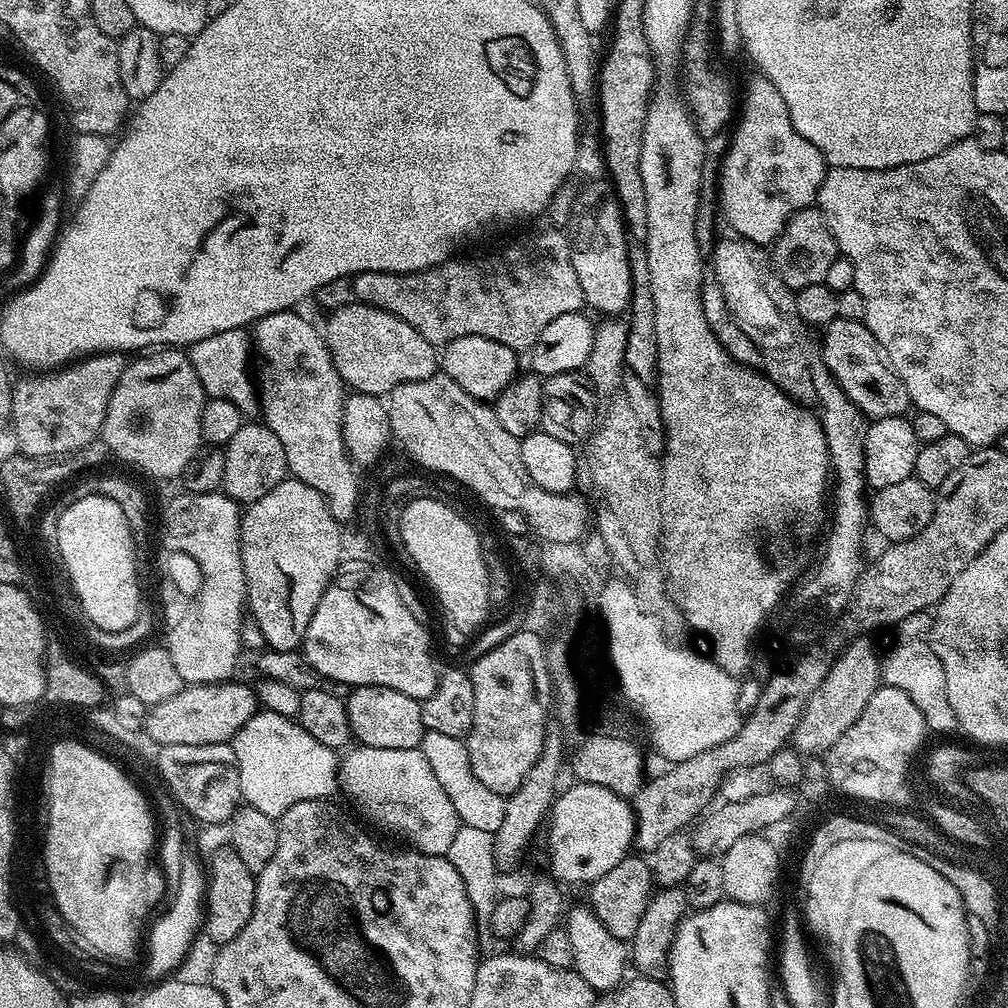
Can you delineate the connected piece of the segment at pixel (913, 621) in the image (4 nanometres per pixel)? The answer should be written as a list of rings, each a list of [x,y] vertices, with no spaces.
[[[919,612],[896,626],[898,640],[893,642],[892,649],[885,656],[883,653],[878,664],[878,676],[887,687],[898,688],[911,696],[912,702],[921,710],[924,725],[929,731],[955,733],[959,729],[959,724],[946,691],[945,671],[933,654],[931,645],[925,643],[925,637],[931,631],[932,617],[931,613]]]

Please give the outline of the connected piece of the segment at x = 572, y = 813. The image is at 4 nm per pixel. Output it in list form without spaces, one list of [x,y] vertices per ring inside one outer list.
[[[572,782],[552,802],[546,817],[548,826],[548,864],[553,880],[561,885],[584,884],[602,878],[633,849],[636,818],[625,797],[606,790],[604,786]]]

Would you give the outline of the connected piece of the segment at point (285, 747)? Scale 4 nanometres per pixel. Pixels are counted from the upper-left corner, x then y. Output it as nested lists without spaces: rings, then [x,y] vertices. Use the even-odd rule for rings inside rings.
[[[257,710],[230,743],[242,782],[240,794],[244,804],[254,806],[254,810],[262,810],[262,814],[267,816],[279,818],[298,802],[321,799],[322,749],[297,721],[282,718],[282,714]],[[287,770],[292,770],[289,780]]]

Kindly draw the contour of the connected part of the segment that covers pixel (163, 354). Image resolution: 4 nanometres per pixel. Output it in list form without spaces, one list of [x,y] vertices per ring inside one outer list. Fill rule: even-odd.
[[[164,346],[159,350],[148,350],[137,355],[136,360],[127,365],[106,406],[106,418],[102,429],[104,445],[113,457],[117,456],[124,464],[145,472],[148,476],[157,476],[168,480],[171,476],[183,477],[190,458],[202,447],[200,423],[202,406],[206,399],[206,389],[200,381],[200,374],[194,370],[191,359],[179,347]]]

